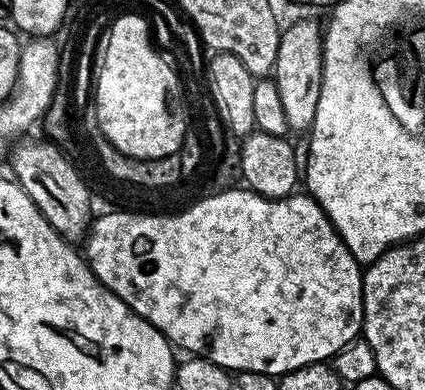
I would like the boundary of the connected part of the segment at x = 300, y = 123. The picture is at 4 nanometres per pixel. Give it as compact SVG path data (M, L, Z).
M297 21L293 26L282 28L279 39L279 55L271 79L279 87L279 100L283 102L283 115L287 115L287 127L297 135L310 132L315 123L315 111L319 111L321 90L321 50L323 29L313 21Z

